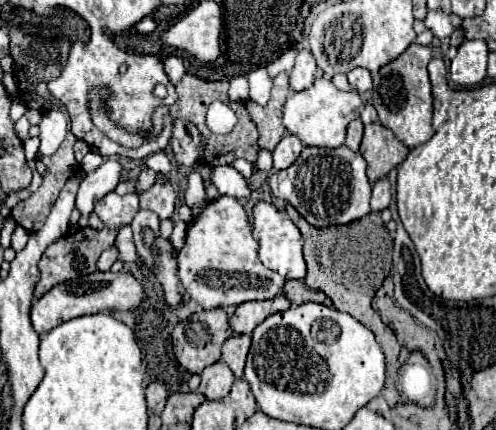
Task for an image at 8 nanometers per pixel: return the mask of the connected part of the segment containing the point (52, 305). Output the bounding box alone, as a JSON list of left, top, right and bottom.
[31,271,145,335]

